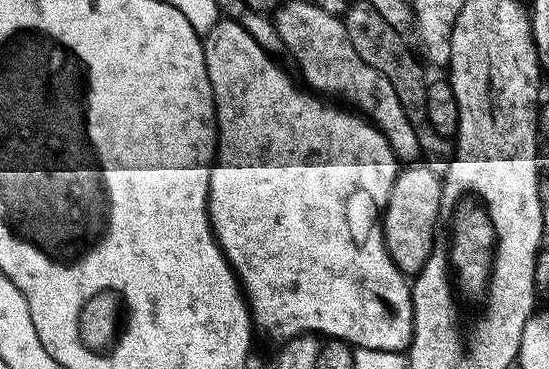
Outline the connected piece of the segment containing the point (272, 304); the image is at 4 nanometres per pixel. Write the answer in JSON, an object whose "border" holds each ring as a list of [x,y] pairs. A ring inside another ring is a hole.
{"border":[[[219,19],[213,26],[211,33],[203,40],[203,53],[205,54],[205,66],[207,67],[207,73],[209,74],[209,82],[211,83],[211,89],[213,90],[213,98],[215,99],[215,127],[217,129],[217,151],[215,154],[215,162],[211,165],[209,194],[207,195],[207,212],[211,216],[211,230],[215,233],[215,238],[219,241],[219,246],[222,248],[224,256],[226,256],[228,262],[231,263],[232,268],[235,269],[235,275],[238,276],[240,285],[246,295],[253,317],[254,327],[258,329],[258,331],[260,328],[261,331],[268,332],[273,339],[279,340],[278,342],[289,341],[303,333],[314,333],[323,338],[344,340],[345,343],[352,346],[385,346],[388,352],[406,353],[411,344],[411,336],[415,333],[415,298],[412,289],[409,287],[408,277],[393,262],[393,258],[387,249],[387,244],[383,240],[383,209],[387,207],[387,203],[391,197],[391,191],[395,185],[395,180],[398,178],[401,171],[400,161],[397,159],[395,151],[389,146],[385,134],[381,134],[381,130],[378,126],[358,111],[352,110],[350,107],[347,107],[348,109],[338,108],[337,105],[330,104],[330,102],[327,101],[330,99],[324,98],[322,95],[308,90],[302,83],[299,83],[300,85],[295,84],[294,78],[275,61],[278,59],[276,59],[272,53],[266,52],[257,42],[257,38],[253,38],[253,34],[249,34],[249,30],[245,30],[245,26],[239,24],[238,19]]]}

